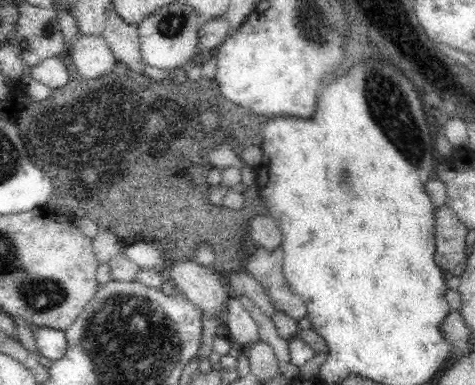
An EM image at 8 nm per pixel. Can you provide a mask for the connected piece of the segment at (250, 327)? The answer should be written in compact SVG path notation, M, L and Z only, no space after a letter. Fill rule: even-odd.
M238 296L229 298L226 303L228 326L230 335L229 342L239 344L241 350L247 350L251 343L259 338L259 326L253 316L245 309Z

